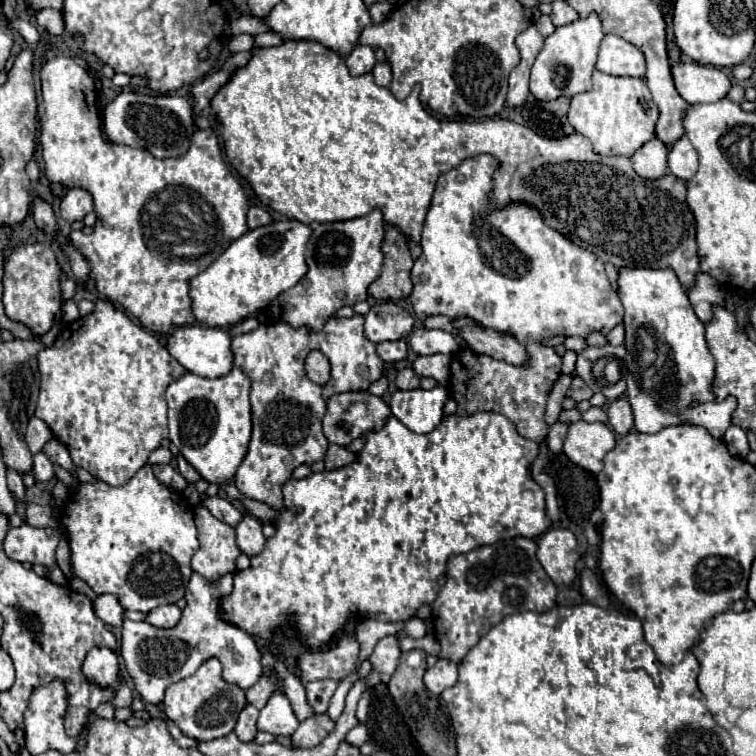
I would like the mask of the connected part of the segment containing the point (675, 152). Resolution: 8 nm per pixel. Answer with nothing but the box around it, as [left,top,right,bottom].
[668,136,698,180]

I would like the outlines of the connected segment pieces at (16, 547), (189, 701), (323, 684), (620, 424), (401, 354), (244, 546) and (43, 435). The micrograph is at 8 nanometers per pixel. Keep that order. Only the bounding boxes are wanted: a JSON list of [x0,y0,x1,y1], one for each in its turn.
[[4,524,60,568],[164,658,246,742],[306,680,338,714],[606,398,634,434],[376,340,406,362],[236,514,266,556],[26,416,52,454]]

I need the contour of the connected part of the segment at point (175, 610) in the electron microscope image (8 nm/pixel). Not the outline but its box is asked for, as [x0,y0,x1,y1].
[146,604,182,628]

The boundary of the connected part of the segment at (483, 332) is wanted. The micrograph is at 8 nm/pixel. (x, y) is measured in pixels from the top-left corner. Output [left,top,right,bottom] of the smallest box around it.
[454,318,530,368]

